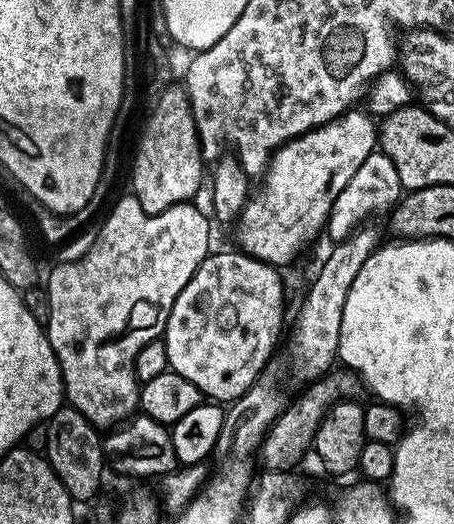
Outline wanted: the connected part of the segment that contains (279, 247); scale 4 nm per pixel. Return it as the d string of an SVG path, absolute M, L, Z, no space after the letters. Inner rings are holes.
M358 111L345 112L332 122L313 128L311 132L297 136L287 144L281 144L274 151L261 181L263 184L259 188L257 185L256 191L242 207L240 223L237 225L237 228L239 227L237 247L241 251L248 256L255 256L266 264L283 266L282 264L292 263L318 235L320 237L323 235L332 206L336 198L340 198L340 190L348 186L348 178L352 178L352 174L360 170L364 158L368 158L368 154L372 154L378 148L379 125L375 117L369 111Z

